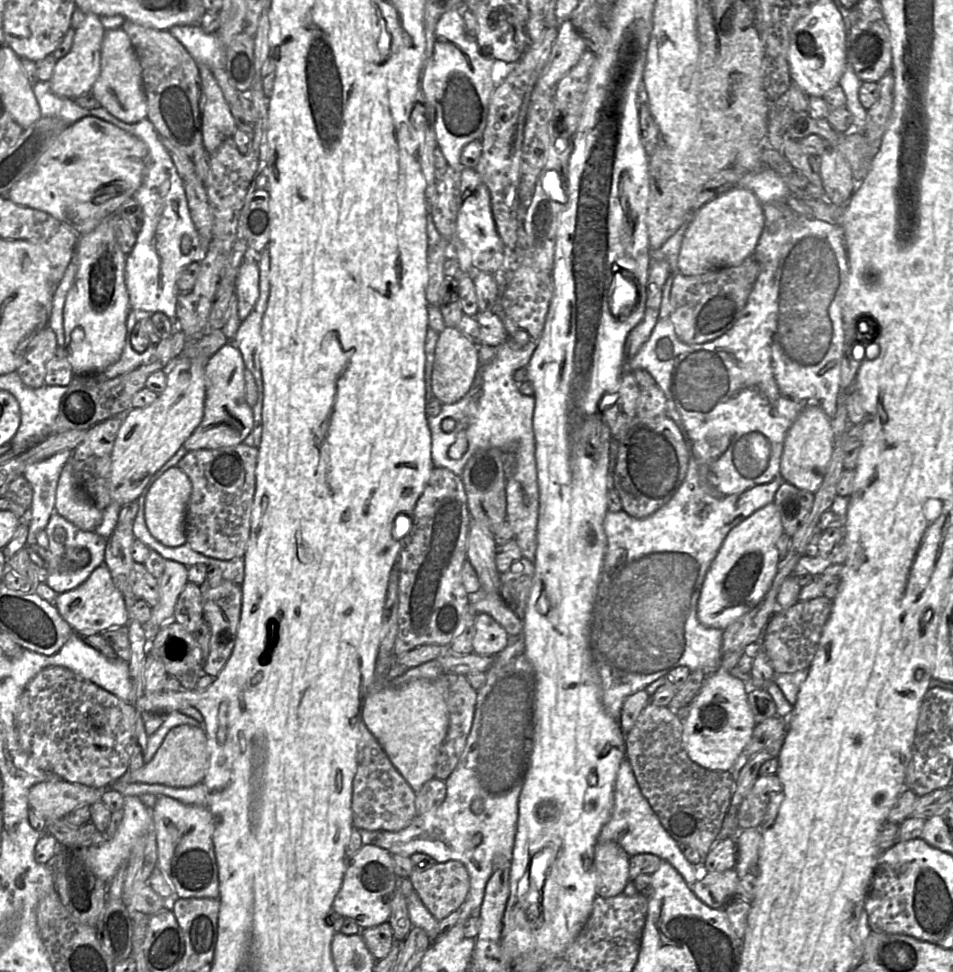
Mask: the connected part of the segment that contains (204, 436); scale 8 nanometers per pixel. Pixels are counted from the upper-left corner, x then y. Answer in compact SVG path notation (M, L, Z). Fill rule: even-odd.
M230 342L210 357L205 366L204 415L198 427L183 443L182 447L187 451L235 446L251 433L253 409L246 401L245 369L240 351Z

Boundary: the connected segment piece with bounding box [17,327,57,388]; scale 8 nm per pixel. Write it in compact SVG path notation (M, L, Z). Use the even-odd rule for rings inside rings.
M49 327L43 329L17 369L22 382L30 388L40 388L45 384L46 364L57 348L57 339Z

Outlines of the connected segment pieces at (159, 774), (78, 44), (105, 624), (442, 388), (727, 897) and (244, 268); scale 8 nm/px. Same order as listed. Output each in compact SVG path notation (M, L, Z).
M180 725L167 734L162 745L148 764L138 770L128 770L114 783L155 783L174 787L189 787L203 782L208 765L207 736L203 725Z
M85 13L84 21L76 29L71 49L55 63L49 84L56 95L75 99L91 93L101 69L101 46L105 30L98 15Z
M105 565L96 568L80 586L58 594L54 606L59 611L60 616L80 637L102 634L112 628L127 625L128 622L124 597L116 587L109 568Z
M446 326L440 333L436 345L431 382L434 397L442 404L453 403L461 399L469 392L481 365L479 345L458 328Z
M735 868L724 872L705 872L705 876L697 880L691 889L707 906L724 909L735 897L738 881Z
M245 259L236 278L238 315L243 321L252 311L259 296L259 264L257 259Z

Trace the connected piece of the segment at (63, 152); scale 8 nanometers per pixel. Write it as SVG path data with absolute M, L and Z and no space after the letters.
M87 116L69 125L42 153L32 171L6 195L18 205L46 212L65 222L81 236L92 231L107 216L117 213L120 206L133 197L143 182L148 156L147 146L136 136L102 119Z

